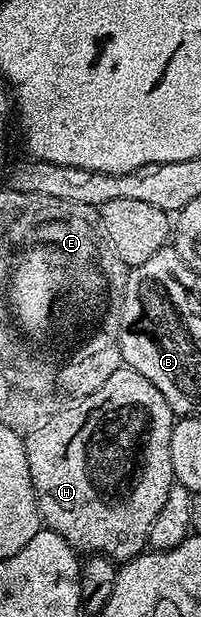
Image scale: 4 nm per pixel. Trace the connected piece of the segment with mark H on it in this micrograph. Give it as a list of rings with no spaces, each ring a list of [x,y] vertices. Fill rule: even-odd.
[[[126,365],[117,368],[113,375],[95,392],[89,393],[76,402],[72,407],[67,407],[64,411],[49,416],[47,420],[43,419],[32,431],[26,432],[22,436],[25,457],[29,461],[29,477],[35,486],[35,500],[39,506],[39,518],[42,526],[48,531],[65,537],[65,541],[76,553],[98,553],[116,561],[136,559],[138,555],[142,555],[144,551],[148,550],[149,529],[153,529],[153,521],[157,521],[157,513],[161,513],[161,509],[165,505],[165,497],[169,497],[169,489],[175,483],[173,461],[169,457],[169,441],[173,437],[177,416],[174,411],[169,409],[169,401],[165,401],[165,397],[161,397],[161,389],[157,389],[157,385],[153,385],[153,381],[141,377],[141,373],[137,373]]]

